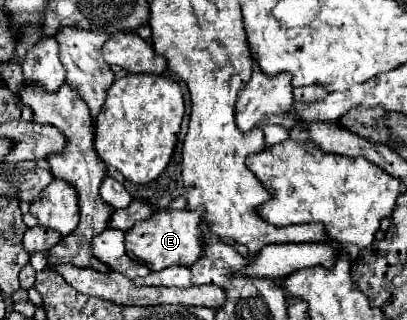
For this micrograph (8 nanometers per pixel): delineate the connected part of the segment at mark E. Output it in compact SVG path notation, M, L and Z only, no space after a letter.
M160 210L154 218L134 226L134 230L126 232L126 252L128 256L140 264L148 264L150 270L164 270L172 264L192 266L204 254L204 232L200 230L202 212L200 210Z

